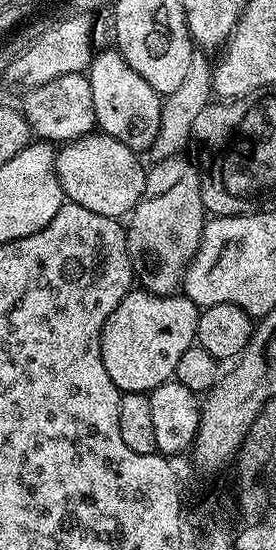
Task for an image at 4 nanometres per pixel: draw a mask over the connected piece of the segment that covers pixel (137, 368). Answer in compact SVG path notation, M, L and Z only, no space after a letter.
M132 290L108 314L108 322L102 327L102 357L104 370L108 370L108 378L117 386L119 392L144 392L149 394L156 386L173 377L176 361L184 355L196 340L198 325L198 305L190 301L185 294L158 295L145 290Z

